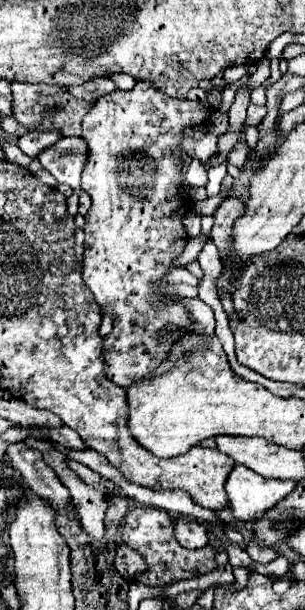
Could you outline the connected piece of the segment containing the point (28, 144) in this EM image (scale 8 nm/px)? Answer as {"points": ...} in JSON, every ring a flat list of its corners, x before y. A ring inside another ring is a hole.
{"points":[[36,130,36,132,26,132,24,136,20,136,20,138,16,140,16,144,18,144,18,148,20,148,26,156,34,158,40,150,44,150,46,146,56,144,58,140,60,140,60,134,54,132,54,130,50,130,50,132]]}

